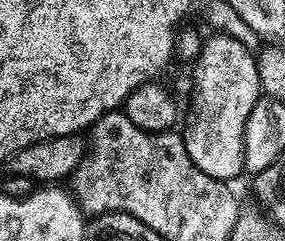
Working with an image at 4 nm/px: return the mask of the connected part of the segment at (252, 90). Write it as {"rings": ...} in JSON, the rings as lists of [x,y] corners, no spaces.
{"rings":[[[213,33],[210,36],[210,39],[208,37],[202,42],[198,59],[191,67],[193,92],[189,95],[189,112],[186,115],[184,112],[183,115],[183,127],[185,123],[183,138],[191,161],[195,161],[195,165],[199,165],[199,169],[203,169],[207,177],[233,181],[237,174],[245,171],[243,133],[247,117],[251,117],[251,109],[255,109],[255,101],[262,98],[263,92],[259,85],[256,54],[247,45],[235,41],[235,37],[220,33]]]}

